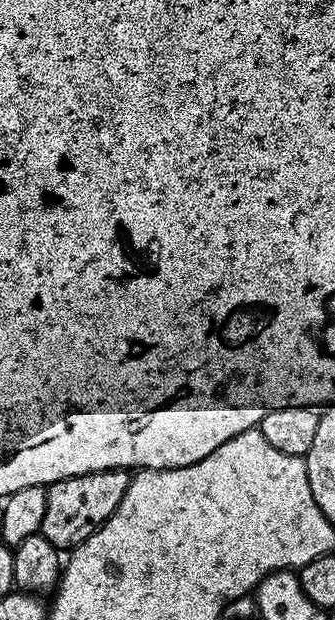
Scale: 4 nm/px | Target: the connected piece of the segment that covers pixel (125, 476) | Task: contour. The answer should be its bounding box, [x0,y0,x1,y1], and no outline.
[40,470,130,552]

